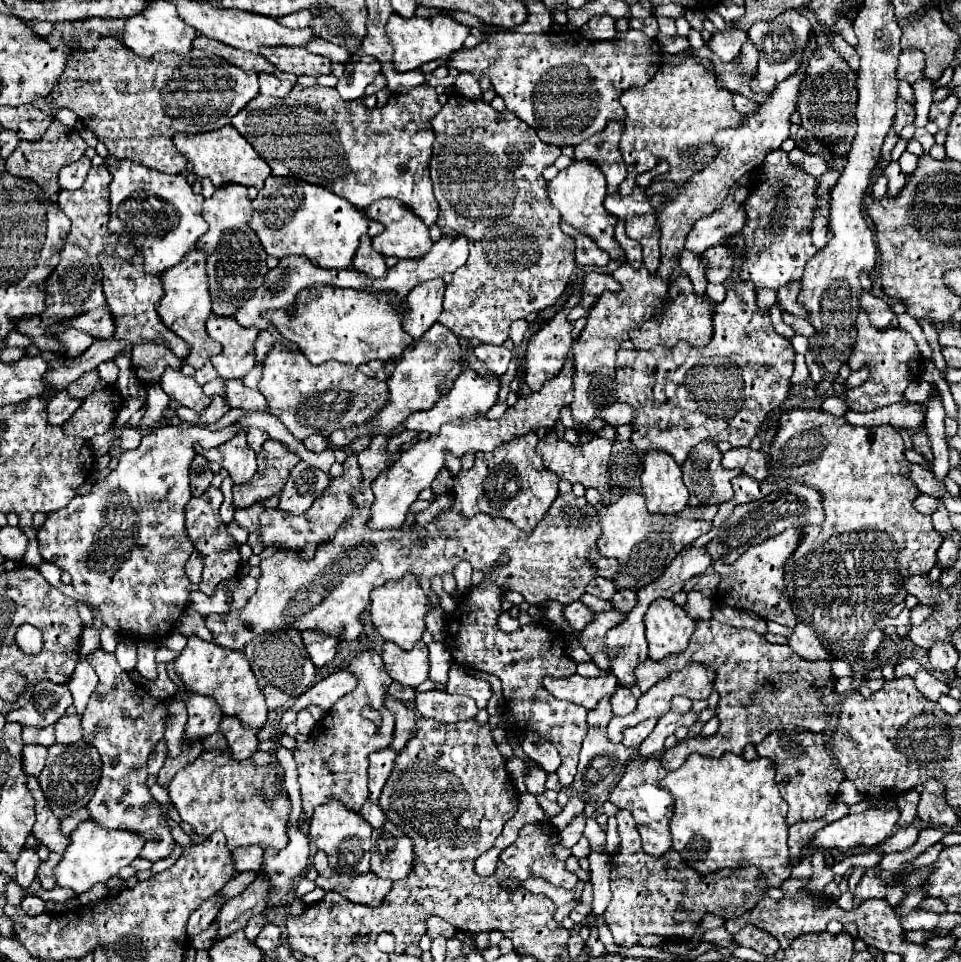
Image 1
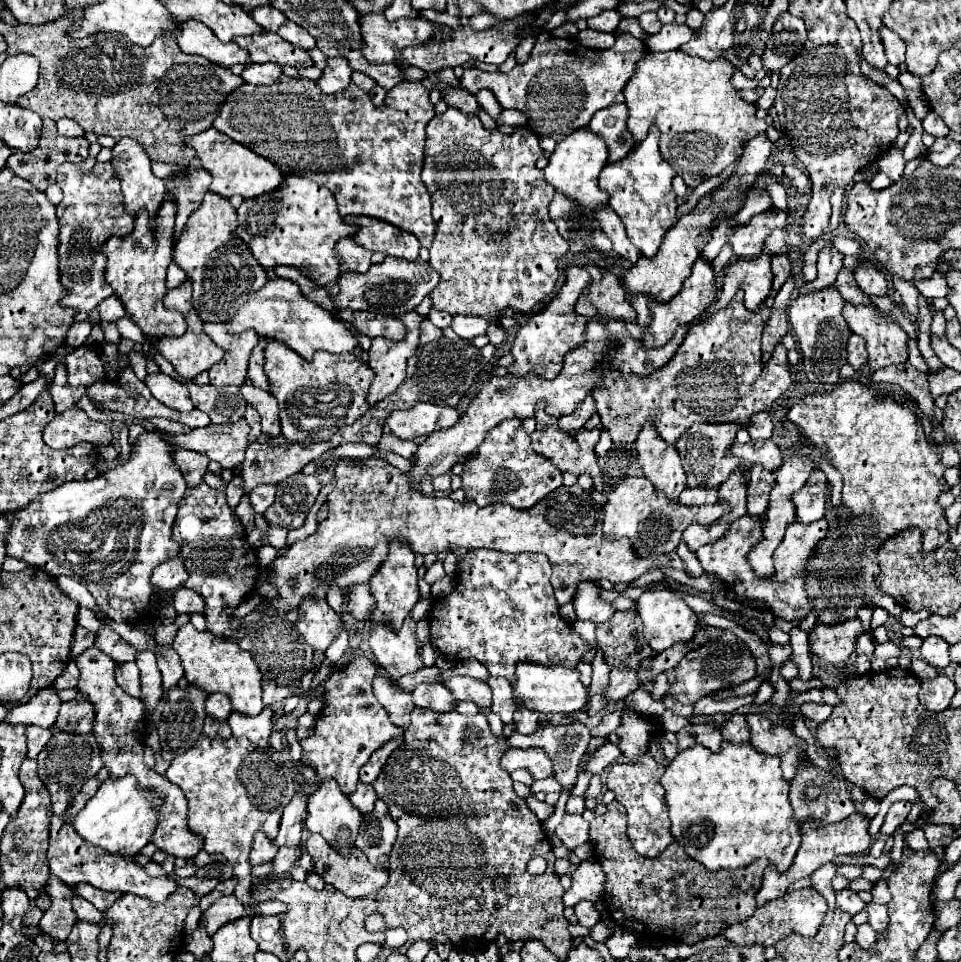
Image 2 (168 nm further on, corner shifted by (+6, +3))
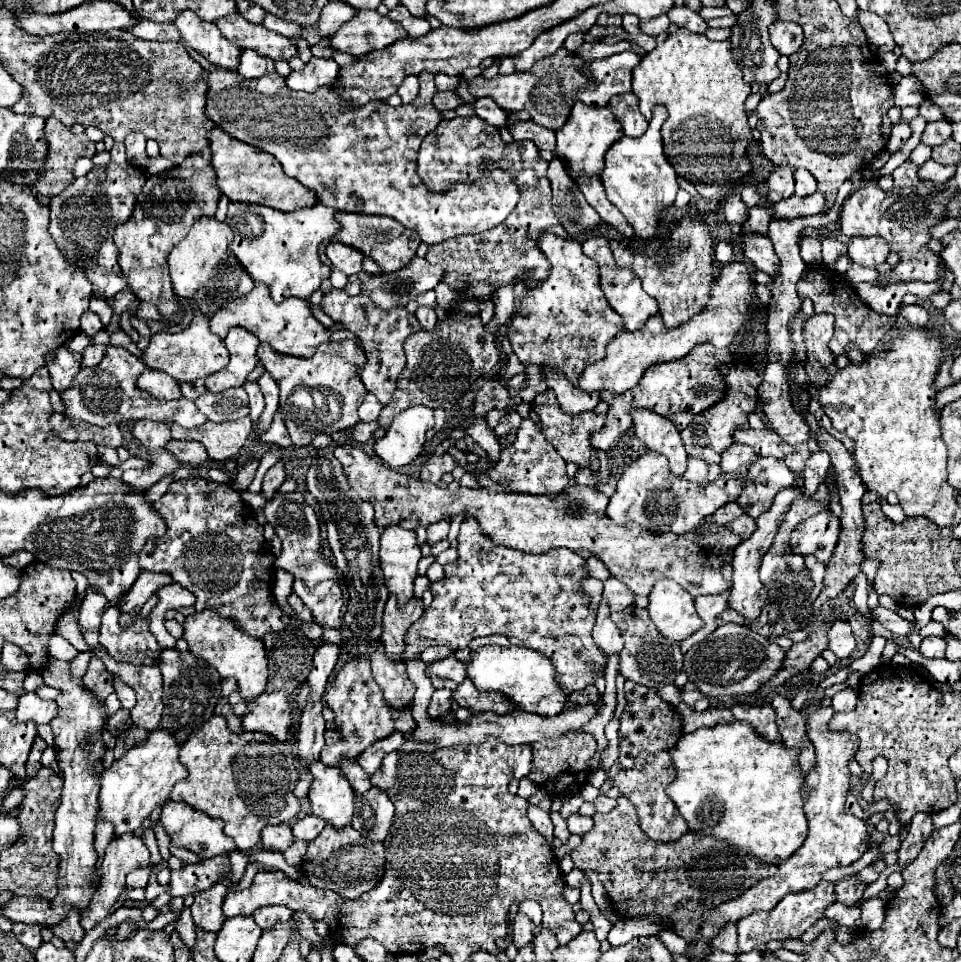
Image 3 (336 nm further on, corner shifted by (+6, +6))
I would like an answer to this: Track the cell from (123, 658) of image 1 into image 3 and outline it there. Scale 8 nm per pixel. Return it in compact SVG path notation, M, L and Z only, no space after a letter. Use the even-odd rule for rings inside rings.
M156 594L152 595L142 607L135 623L128 628L128 632L114 626L114 606L102 614L100 644L108 650L108 654L114 660L130 662L130 664L156 664L162 646L150 634L148 615L157 602Z

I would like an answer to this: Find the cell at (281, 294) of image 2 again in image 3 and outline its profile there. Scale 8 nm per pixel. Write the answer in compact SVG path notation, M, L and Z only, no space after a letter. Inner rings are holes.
M256 284L254 290L246 296L240 296L232 302L228 302L224 308L220 308L212 318L210 318L210 330L224 340L228 330L232 326L242 326L248 332L252 332L260 342L270 344L276 352L280 354L288 354L288 356L302 356L302 358L310 358L316 350L318 344L328 342L330 338L330 330L326 330L310 312L308 302L300 300L300 298L288 298L282 304L272 302L270 292L264 284Z

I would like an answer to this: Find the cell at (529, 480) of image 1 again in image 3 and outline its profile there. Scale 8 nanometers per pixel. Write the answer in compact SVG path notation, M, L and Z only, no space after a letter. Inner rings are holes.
M530 418L522 420L522 426L518 428L516 442L508 448L502 448L498 464L492 466L486 456L478 462L478 468L472 474L478 476L480 472L486 472L494 482L504 484L506 488L510 488L514 492L526 492L526 494L548 494L548 496L552 496L552 494L564 492L570 484L570 480L566 476L566 462L556 452L556 448L552 448L552 444L544 438L540 428Z

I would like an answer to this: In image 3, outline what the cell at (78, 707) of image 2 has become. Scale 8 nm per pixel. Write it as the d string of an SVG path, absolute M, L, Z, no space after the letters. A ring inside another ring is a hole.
M92 656L88 672L84 674L84 684L98 700L104 700L108 694L114 692L114 674L104 668L104 662L100 658Z

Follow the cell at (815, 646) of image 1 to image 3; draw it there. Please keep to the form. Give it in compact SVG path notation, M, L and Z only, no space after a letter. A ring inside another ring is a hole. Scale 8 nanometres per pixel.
M838 620L832 624L830 628L830 650L838 656L838 658L848 658L850 652L854 650L856 646L856 640L854 640L854 634L852 634L852 628L848 622L844 620Z

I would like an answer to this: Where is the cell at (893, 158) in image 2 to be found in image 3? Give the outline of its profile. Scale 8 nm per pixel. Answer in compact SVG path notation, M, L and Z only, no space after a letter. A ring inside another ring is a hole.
M898 120L896 124L892 124L892 138L888 140L888 152L890 154L894 154L896 150L900 150L902 148L902 144L908 140L912 136L912 128L910 128L910 122L906 122L906 120Z

